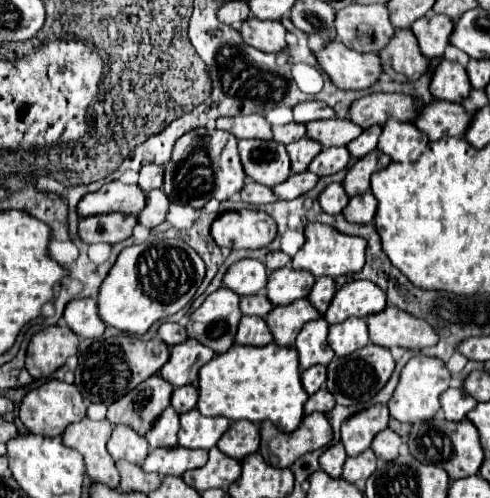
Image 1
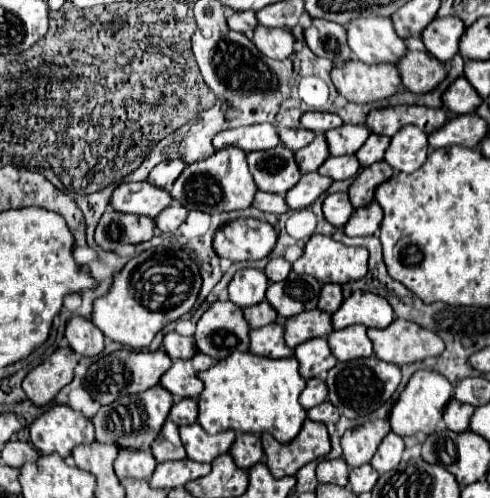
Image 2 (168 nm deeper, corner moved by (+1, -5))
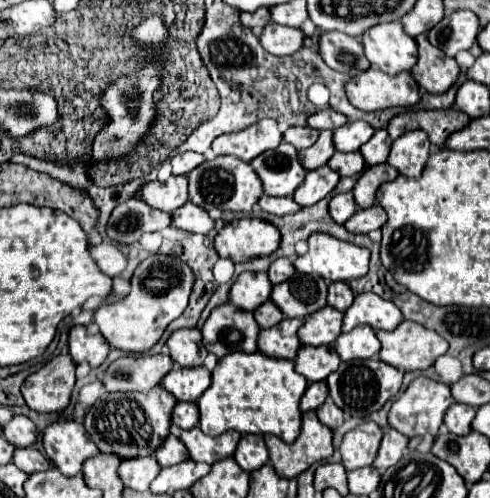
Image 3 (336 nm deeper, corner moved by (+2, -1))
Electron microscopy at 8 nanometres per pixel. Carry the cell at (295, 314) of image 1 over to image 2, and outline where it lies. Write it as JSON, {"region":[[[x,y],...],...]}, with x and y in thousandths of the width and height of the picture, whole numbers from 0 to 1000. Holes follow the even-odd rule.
{"region":[[[651,620],[590,637],[578,645],[578,653],[582,653],[582,685],[594,701],[639,677],[667,677],[671,665],[680,665],[676,633]]]}

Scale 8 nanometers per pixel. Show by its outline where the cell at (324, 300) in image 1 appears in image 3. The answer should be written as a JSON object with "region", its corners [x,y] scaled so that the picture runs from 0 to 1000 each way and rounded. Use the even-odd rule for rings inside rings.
{"region":[[[694,564],[673,568],[673,576],[669,576],[669,612],[678,612],[682,620],[702,629],[718,612],[718,600],[722,600],[722,588],[710,576],[710,568],[694,568]]]}

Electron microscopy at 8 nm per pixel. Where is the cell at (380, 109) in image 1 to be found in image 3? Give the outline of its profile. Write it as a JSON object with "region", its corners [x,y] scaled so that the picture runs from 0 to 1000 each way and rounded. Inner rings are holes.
{"region":[[[918,215],[918,219],[857,219],[857,223],[829,223],[816,231],[804,231],[788,263],[796,279],[812,279],[820,267],[837,259],[861,259],[873,267],[878,287],[886,291],[906,291],[910,275],[943,255],[951,255],[959,243],[955,231],[947,231],[939,219]]]}

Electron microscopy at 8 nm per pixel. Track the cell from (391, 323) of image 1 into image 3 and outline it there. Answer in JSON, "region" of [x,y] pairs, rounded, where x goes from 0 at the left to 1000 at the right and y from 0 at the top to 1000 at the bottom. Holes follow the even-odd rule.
{"region":[[[820,645],[816,657],[808,657],[804,665],[767,665],[767,677],[780,689],[776,721],[816,745],[873,741],[878,733],[886,733],[890,717],[914,705],[914,685],[906,677],[898,677],[890,665],[869,661],[865,653],[845,649],[845,645]]]}

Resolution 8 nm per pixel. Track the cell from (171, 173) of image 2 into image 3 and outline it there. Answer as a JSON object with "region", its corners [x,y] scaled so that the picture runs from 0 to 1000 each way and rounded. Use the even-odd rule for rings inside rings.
{"region":[[[359,307],[347,315],[351,351],[384,351],[384,343],[392,343],[412,323],[416,323],[416,311],[408,307]]]}

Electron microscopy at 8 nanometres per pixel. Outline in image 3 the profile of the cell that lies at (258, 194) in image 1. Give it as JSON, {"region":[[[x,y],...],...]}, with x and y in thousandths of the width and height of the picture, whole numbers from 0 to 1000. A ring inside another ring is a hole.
{"region":[[[535,392],[527,412],[555,428],[555,432],[588,432],[588,428],[604,428],[612,420],[612,412],[596,400],[596,396],[551,396],[551,392]]]}

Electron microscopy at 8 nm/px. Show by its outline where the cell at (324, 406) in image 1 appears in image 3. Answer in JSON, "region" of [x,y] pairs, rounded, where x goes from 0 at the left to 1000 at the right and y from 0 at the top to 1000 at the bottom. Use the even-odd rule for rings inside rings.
{"region":[[[669,801],[657,817],[649,817],[645,829],[649,829],[649,841],[653,841],[661,853],[669,853],[673,861],[690,861],[690,857],[698,853],[698,845],[702,845],[698,821],[686,817],[678,801]]]}

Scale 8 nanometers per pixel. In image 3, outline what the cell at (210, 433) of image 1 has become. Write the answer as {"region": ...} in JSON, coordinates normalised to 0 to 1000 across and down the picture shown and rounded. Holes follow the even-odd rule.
{"region":[[[351,853],[351,869],[384,898],[392,926],[416,926],[416,930],[441,930],[482,902],[482,890],[490,882],[486,865],[461,865],[457,873],[429,878],[408,865],[408,857],[396,861],[367,861]]]}

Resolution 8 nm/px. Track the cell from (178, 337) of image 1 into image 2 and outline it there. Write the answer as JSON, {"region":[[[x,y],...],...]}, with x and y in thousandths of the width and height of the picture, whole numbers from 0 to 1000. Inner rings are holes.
{"region":[[[349,665],[337,673],[333,701],[349,721],[390,721],[402,709],[394,677],[373,677],[361,665]]]}

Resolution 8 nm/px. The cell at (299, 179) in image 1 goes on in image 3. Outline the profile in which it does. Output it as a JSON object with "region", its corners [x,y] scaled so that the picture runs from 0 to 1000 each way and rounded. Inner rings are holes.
{"region":[[[657,331],[641,343],[629,343],[620,367],[600,384],[600,404],[612,416],[641,412],[686,376],[690,359],[694,359],[694,351],[686,351],[686,343],[678,343],[669,331]]]}

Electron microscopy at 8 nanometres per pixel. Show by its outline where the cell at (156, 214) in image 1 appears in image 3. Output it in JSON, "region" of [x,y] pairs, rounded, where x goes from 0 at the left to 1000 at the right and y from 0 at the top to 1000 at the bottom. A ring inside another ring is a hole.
{"region":[[[380,408],[367,420],[351,428],[351,452],[388,468],[424,468],[437,456],[437,444],[424,436],[424,428],[412,416],[400,416],[396,408]]]}

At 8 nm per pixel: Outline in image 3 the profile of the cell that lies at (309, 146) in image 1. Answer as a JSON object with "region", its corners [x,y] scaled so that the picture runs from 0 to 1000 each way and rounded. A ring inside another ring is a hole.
{"region":[[[653,263],[653,275],[637,295],[608,303],[608,319],[620,339],[637,343],[637,339],[649,339],[653,331],[661,331],[678,315],[678,307],[682,307],[678,263]]]}

